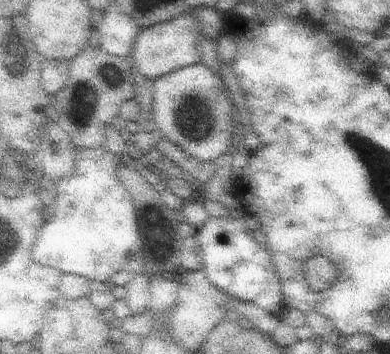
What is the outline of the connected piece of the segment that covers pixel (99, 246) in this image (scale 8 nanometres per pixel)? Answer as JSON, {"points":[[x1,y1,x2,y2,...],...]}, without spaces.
{"points":[[76,146,73,163,73,171,49,191,49,199,55,199,53,217,45,223,31,259,106,284,123,270,143,274,146,263,135,203,117,175,119,167,134,163,130,157,125,161,103,146,87,149]]}

